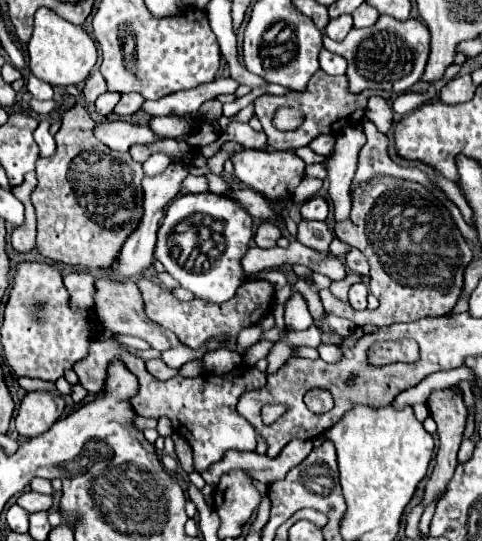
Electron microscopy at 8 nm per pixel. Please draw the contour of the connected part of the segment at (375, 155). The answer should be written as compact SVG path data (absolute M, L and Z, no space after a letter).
M363 122L361 126L363 126L363 132L367 134L367 144L359 152L359 166L357 166L353 184L369 180L377 174L411 180L413 174L407 174L409 172L407 168L401 168L399 164L395 164L389 158L389 154L387 154L387 146L389 146L387 136L381 134L375 126L371 126L371 122Z

